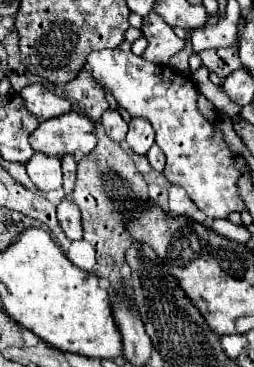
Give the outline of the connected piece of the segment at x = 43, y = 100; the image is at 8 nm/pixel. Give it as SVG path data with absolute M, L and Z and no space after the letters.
M35 83L35 85L21 89L19 95L23 99L23 107L27 111L31 111L33 115L39 115L41 121L71 111L71 103L67 99L53 95L53 91L41 83Z

